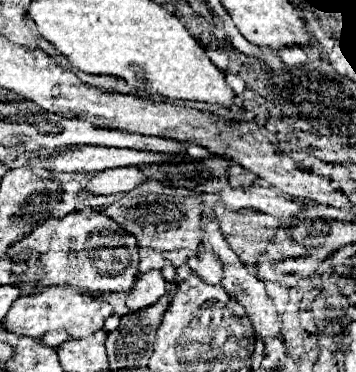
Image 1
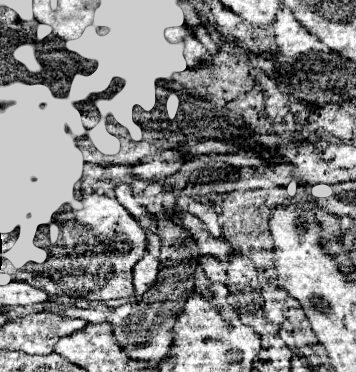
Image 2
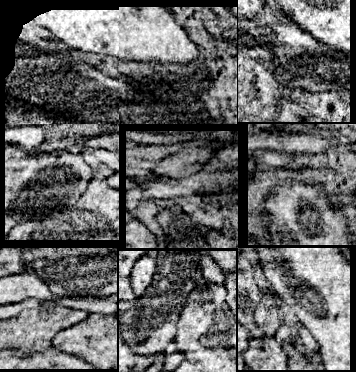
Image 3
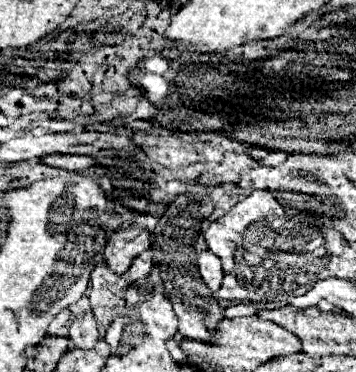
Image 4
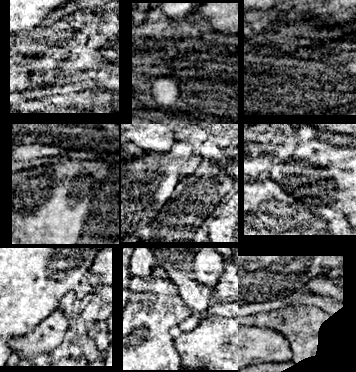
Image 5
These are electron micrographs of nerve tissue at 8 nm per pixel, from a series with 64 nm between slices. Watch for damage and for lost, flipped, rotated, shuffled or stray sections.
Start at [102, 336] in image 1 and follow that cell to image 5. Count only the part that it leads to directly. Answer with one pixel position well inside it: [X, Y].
[223, 347]

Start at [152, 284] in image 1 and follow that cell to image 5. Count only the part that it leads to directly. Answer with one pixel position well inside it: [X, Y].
[207, 265]

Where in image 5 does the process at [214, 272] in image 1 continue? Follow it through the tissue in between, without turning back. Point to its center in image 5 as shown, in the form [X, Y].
[139, 266]

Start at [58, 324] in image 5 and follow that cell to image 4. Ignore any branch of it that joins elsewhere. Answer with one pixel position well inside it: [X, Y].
[49, 350]

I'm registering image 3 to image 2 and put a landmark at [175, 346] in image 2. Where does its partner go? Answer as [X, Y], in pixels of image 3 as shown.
[173, 349]

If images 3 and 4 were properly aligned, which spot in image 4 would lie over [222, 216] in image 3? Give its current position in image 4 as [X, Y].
[140, 209]

